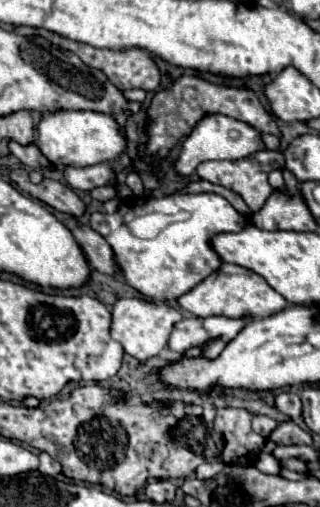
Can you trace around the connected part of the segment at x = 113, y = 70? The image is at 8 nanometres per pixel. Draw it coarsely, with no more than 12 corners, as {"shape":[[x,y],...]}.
{"shape":[[18,26],[16,34],[44,36],[102,70],[120,90],[154,92],[160,70],[142,48],[108,50],[54,32]]}

